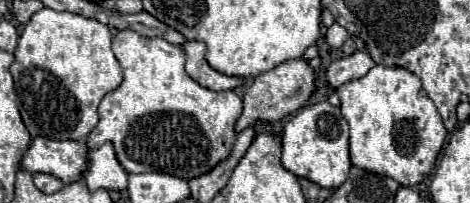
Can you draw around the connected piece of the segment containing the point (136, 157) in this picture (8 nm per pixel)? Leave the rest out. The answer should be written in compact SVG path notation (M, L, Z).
M120 30L112 40L112 52L120 62L124 82L114 92L108 92L102 98L98 106L100 120L88 134L90 150L100 148L104 142L112 142L116 158L128 174L158 170L164 174L174 174L182 180L198 178L210 172L218 162L228 158L238 138L238 134L234 132L234 124L242 114L242 100L234 90L214 92L196 84L184 70L182 48L166 42L164 38L146 38L134 30Z

